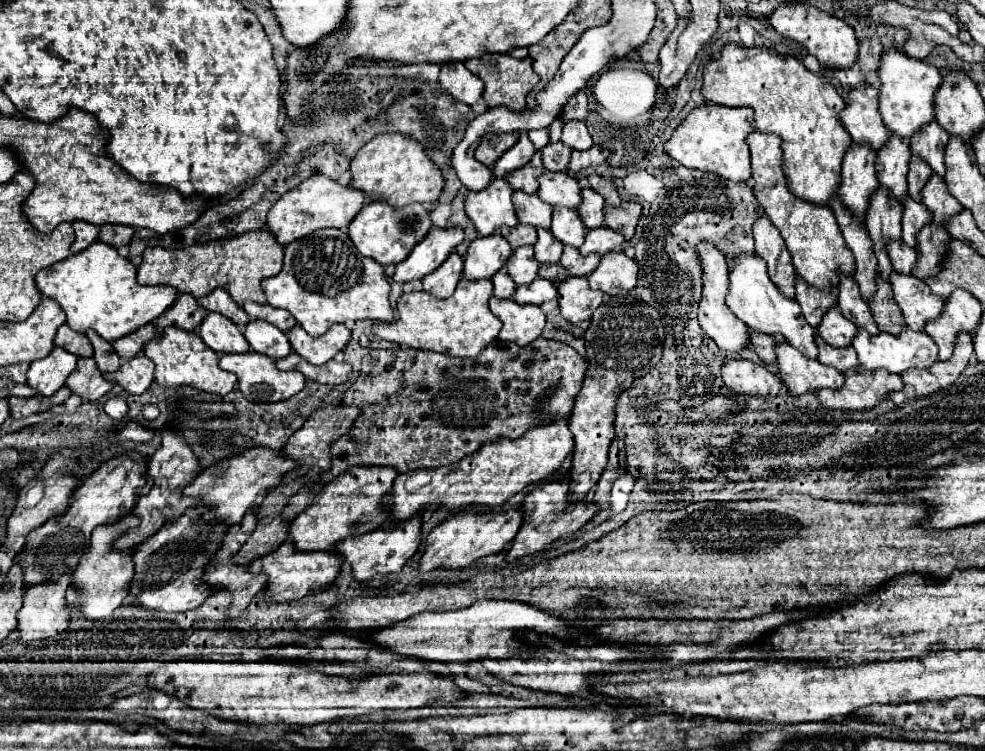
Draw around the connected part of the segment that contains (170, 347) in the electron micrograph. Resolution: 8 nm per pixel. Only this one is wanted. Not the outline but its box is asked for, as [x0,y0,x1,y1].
[144,327,236,395]

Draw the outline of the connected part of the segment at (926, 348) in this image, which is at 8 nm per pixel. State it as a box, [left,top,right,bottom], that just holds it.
[852,327,938,373]

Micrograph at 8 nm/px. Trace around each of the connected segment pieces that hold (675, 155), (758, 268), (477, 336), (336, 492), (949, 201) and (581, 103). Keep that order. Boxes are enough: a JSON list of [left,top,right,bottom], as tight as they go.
[[664,103,754,181],[726,255,818,359],[372,279,500,359],[288,467,398,551],[922,175,962,227],[558,91,588,123]]

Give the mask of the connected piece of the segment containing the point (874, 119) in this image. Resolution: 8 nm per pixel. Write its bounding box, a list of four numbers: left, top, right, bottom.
[840,83,890,151]

